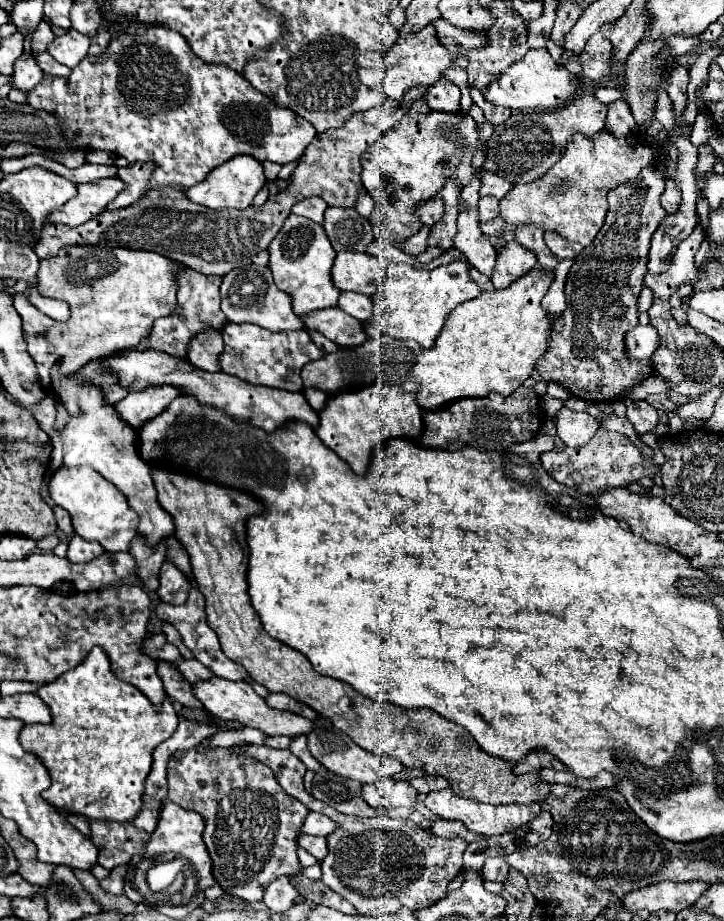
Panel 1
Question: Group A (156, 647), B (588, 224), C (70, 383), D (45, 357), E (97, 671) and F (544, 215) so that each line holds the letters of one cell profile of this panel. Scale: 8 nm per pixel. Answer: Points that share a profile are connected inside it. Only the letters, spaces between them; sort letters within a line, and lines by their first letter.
A
B F
C
D
E

